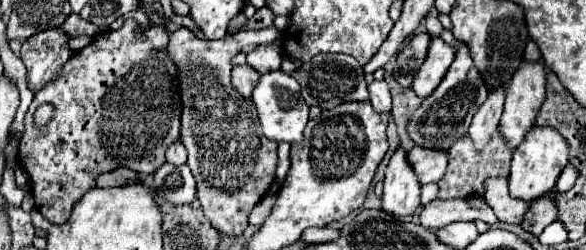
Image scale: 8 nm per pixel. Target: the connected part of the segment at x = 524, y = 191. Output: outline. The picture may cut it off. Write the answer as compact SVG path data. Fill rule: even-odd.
M532 127L530 135L526 135L526 139L522 141L522 147L518 147L518 151L514 151L512 155L512 167L510 167L510 177L508 177L510 195L526 203L532 203L544 197L548 191L554 189L556 179L566 165L568 165L566 141L562 141L554 129Z

